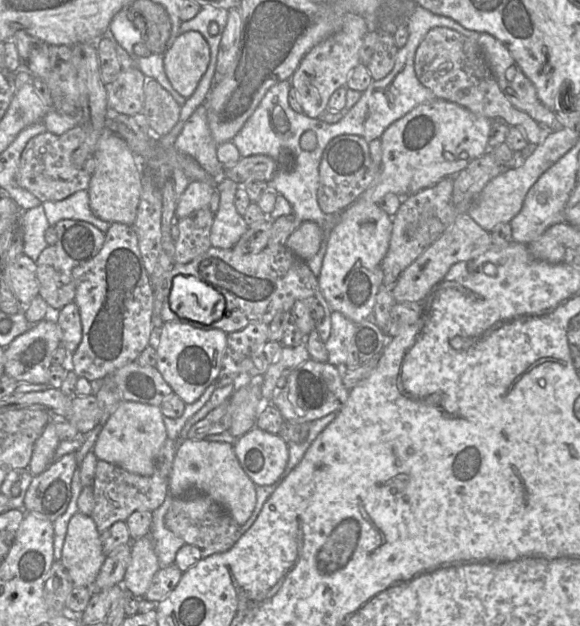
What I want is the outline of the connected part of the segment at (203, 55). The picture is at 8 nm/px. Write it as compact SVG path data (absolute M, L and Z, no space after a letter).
M186 31L176 37L164 55L163 64L173 89L184 98L196 90L207 70L210 47L197 31Z

